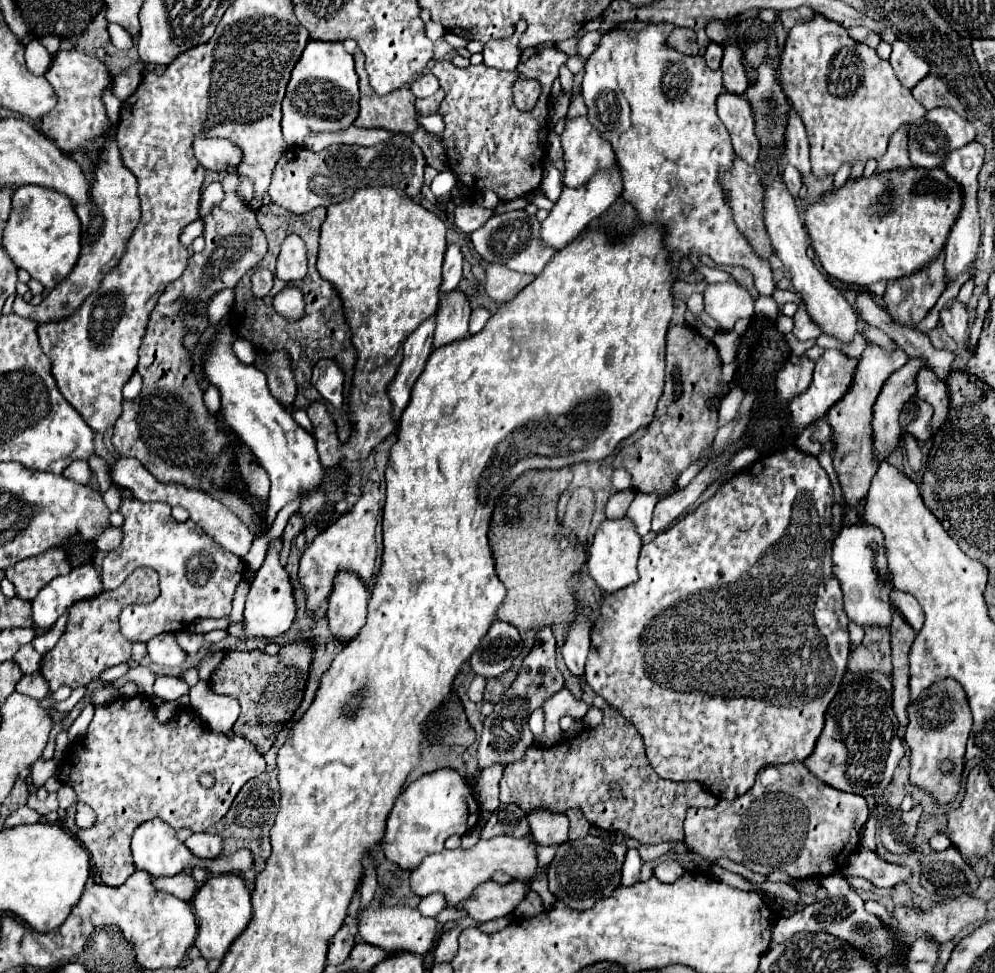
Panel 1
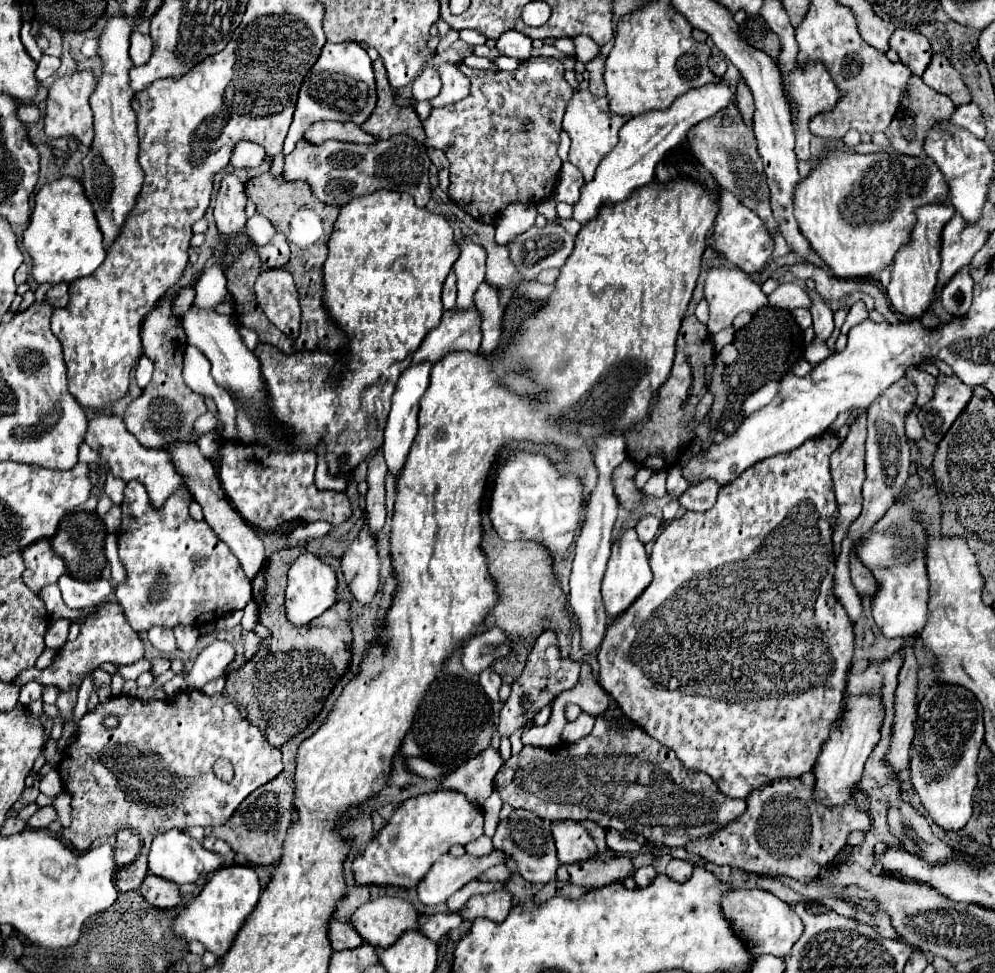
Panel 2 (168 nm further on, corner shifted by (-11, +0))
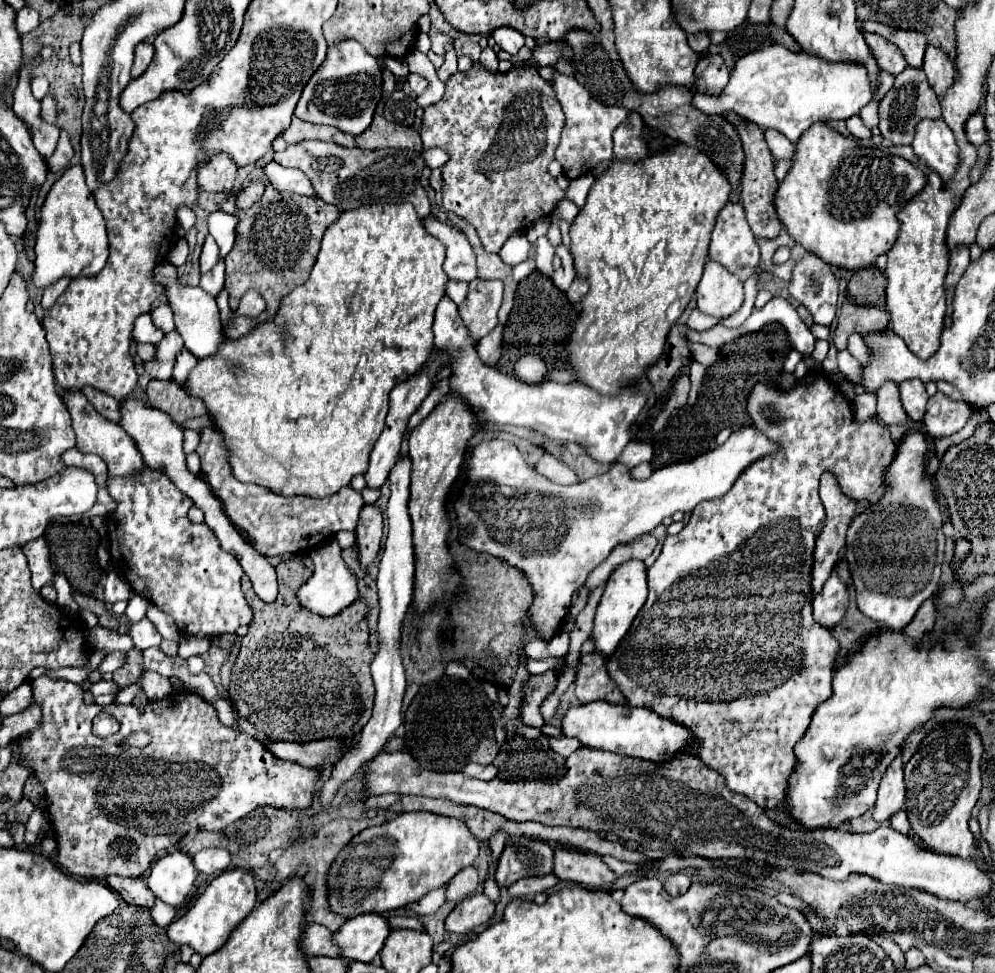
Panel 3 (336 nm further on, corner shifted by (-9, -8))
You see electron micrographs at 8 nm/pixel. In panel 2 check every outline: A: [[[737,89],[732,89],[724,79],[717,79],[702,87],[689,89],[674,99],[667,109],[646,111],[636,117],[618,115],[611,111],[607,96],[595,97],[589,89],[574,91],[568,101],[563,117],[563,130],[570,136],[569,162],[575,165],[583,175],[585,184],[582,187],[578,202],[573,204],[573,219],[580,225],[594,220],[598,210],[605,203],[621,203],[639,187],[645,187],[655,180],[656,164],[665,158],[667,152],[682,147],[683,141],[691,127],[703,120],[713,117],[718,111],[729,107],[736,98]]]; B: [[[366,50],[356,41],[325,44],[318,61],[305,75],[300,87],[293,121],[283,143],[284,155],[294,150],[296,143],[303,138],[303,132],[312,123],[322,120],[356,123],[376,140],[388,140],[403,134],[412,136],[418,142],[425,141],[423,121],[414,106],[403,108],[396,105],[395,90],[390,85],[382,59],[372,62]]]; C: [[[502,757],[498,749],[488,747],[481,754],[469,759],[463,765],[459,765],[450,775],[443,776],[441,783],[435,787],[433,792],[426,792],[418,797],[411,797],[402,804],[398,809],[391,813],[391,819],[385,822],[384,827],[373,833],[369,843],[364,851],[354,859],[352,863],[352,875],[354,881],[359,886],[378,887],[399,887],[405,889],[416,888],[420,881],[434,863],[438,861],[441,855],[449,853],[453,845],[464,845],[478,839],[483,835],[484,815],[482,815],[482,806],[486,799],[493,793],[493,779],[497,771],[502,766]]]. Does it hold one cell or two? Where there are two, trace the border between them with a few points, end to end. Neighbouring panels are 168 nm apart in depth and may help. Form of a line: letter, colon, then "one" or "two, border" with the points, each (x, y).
A: two, border (631, 118), (618, 131), (617, 142), (599, 162), (592, 178), (585, 182)
B: two, border (373, 62), (376, 102), (369, 116), (361, 125)
C: two, border (434, 789), (454, 790), (461, 793), (467, 800), (481, 807)

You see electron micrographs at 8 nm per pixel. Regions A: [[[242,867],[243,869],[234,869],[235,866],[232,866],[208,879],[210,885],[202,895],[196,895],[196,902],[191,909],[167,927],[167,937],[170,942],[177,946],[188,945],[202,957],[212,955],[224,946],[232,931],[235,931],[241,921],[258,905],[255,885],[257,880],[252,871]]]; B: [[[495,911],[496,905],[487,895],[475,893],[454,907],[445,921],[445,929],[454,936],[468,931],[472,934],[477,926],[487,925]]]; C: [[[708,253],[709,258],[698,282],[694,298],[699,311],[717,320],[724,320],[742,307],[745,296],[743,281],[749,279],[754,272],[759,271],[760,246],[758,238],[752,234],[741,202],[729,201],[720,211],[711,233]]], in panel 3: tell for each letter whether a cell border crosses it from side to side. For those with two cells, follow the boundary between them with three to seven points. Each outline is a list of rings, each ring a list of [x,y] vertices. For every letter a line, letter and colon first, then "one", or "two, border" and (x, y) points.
A: one
B: one
C: two, border (708, 259), (716, 260), (742, 281)

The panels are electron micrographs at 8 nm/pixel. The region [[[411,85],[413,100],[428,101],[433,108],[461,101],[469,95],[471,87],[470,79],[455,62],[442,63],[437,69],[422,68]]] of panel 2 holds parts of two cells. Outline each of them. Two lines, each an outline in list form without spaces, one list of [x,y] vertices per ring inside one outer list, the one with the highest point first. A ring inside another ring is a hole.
[[[442,63],[437,70],[441,80],[441,91],[437,97],[429,101],[433,108],[456,103],[469,95],[470,79],[467,79],[466,75],[458,69],[457,63]]]
[[[434,67],[422,68],[419,75],[412,81],[412,98],[417,101],[430,101],[440,94],[441,80],[438,70]]]

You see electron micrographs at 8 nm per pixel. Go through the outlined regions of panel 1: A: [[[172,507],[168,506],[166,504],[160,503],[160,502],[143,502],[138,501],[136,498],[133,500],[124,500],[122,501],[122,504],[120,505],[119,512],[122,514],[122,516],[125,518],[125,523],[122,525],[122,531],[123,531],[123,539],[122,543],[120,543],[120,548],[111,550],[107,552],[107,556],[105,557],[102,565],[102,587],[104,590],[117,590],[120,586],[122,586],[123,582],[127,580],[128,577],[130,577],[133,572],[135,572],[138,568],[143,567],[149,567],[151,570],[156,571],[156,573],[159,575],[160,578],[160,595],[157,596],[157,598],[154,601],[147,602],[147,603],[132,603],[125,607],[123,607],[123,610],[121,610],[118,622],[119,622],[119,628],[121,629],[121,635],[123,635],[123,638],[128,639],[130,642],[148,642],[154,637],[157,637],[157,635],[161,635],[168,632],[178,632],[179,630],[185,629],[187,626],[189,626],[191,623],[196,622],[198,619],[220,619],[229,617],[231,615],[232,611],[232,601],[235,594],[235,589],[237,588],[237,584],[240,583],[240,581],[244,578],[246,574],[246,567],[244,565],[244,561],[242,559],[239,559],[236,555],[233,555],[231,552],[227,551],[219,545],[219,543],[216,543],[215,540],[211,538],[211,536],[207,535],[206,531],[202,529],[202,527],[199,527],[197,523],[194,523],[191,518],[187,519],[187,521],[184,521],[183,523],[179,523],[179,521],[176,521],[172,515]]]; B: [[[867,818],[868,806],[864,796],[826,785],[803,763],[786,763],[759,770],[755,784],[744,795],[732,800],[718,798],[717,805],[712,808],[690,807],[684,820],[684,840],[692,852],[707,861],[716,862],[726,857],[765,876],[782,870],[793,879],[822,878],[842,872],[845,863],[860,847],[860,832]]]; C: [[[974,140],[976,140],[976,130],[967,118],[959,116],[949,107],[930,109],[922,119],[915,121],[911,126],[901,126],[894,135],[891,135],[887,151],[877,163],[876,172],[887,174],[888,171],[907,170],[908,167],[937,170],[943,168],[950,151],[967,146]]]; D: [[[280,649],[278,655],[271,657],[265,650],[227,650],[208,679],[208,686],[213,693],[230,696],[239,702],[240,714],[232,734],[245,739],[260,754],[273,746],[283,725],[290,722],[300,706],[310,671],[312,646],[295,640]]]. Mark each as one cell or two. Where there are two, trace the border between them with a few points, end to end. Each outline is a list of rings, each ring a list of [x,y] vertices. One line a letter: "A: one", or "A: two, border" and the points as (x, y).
A: one
B: one
C: two, border (908, 126), (906, 134), (907, 153), (912, 166)
D: one

